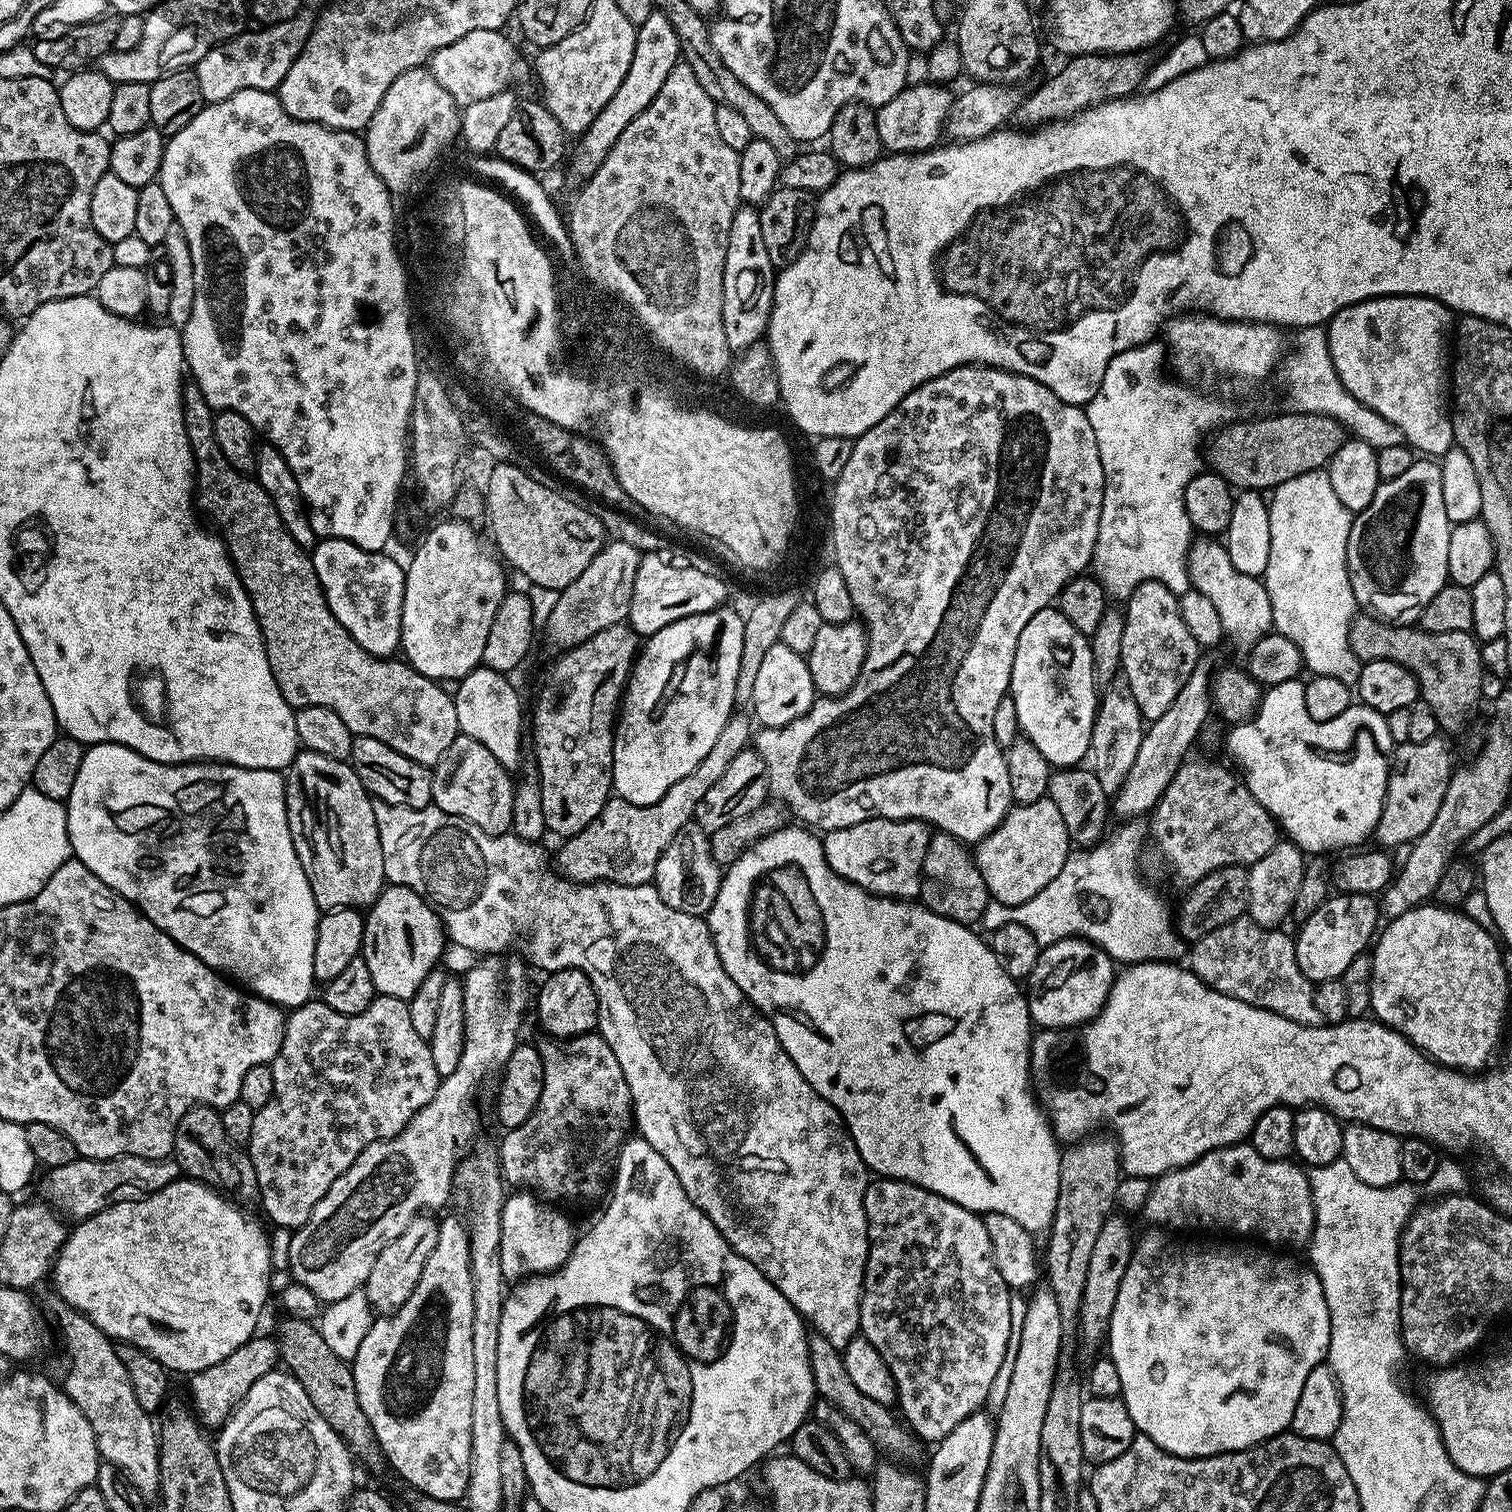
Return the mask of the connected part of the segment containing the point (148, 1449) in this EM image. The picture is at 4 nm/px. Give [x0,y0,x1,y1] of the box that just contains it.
[44,1296,159,1499]

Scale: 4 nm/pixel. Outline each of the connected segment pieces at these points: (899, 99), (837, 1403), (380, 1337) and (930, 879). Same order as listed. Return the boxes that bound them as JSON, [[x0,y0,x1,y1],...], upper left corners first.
[[875,82,954,153],[808,1334,921,1461],[350,1216,474,1502],[918,838,990,926]]

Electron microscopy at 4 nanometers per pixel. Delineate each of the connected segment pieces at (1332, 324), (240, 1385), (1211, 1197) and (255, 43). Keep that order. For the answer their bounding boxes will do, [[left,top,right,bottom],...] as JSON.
[[1326,296,1454,458],[188,1334,280,1430],[1142,1142,1316,1249],[194,6,317,103]]

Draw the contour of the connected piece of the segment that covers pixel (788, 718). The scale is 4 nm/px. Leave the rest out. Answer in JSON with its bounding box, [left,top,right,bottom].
[750,644,818,728]

